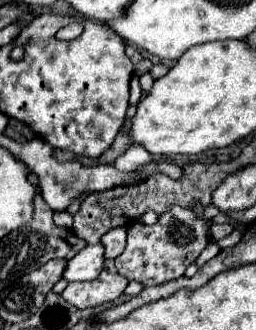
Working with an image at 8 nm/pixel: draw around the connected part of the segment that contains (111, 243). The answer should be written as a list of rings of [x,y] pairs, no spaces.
[[[125,225],[105,233],[105,237],[101,237],[101,243],[105,245],[105,257],[115,259],[117,255],[121,255],[125,249],[125,241],[127,241],[127,227]]]

